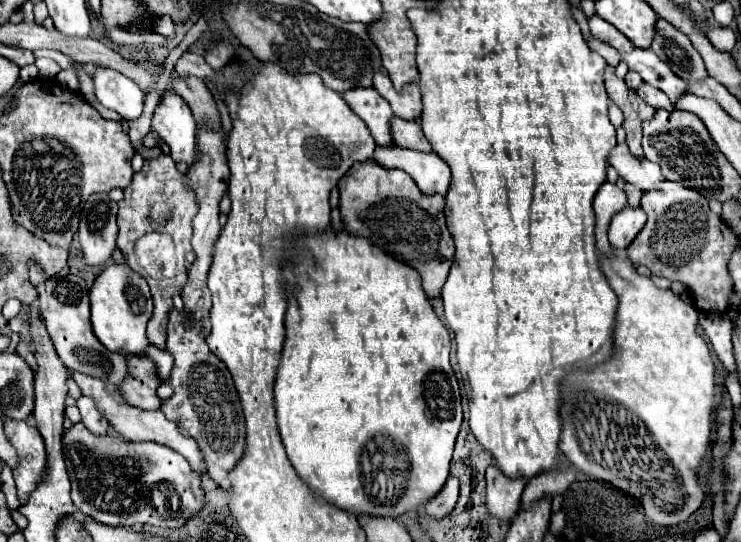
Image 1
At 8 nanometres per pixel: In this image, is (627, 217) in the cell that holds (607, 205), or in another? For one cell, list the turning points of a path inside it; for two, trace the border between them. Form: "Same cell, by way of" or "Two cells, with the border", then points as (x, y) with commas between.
Two cells, with the border (616, 252), (610, 244), (607, 235), (610, 220), (622, 208), (628, 205)

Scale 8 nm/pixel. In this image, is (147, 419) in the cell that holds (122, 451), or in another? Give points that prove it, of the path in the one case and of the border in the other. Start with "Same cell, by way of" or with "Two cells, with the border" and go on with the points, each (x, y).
Two cells, with the border (114, 433), (116, 436), (124, 437), (125, 440), (152, 441), (172, 448), (172, 450), (184, 456), (190, 463), (193, 471), (196, 471), (203, 478)

